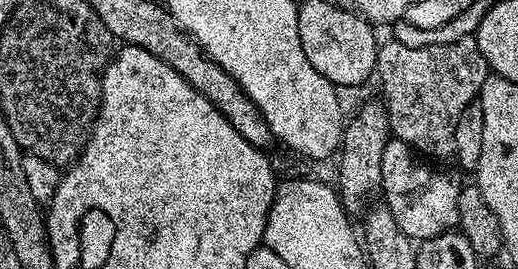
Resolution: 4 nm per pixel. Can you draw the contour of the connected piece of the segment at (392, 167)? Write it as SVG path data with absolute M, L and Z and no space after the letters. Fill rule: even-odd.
M390 137L387 148L383 148L383 172L379 190L382 195L385 193L384 205L388 206L391 216L395 216L395 224L399 224L399 228L414 240L446 234L457 226L459 216L462 183L456 182L451 175L441 170L432 170L428 164L428 161L418 157L412 146L398 138Z

